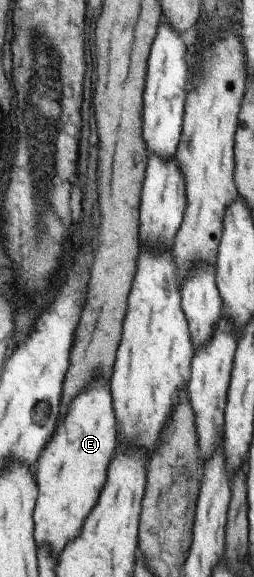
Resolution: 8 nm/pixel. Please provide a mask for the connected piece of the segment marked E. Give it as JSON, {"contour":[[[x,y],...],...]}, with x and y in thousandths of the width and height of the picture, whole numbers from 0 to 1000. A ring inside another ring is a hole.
{"contour":[[[402,655],[370,659],[370,669],[339,672],[272,700],[220,752],[142,797],[150,863],[134,877],[134,939],[142,946],[189,946],[213,967],[244,957],[260,939],[315,925],[331,898],[394,860],[417,811],[457,776],[433,679]]]}

